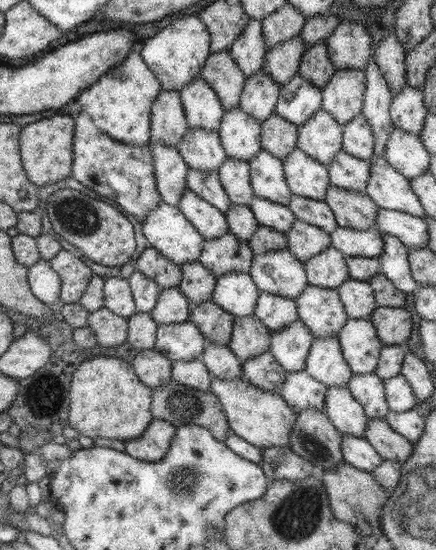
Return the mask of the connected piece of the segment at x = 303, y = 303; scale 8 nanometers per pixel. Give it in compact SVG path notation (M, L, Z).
M307 284L295 299L298 315L315 338L338 336L339 330L349 320L336 289Z

